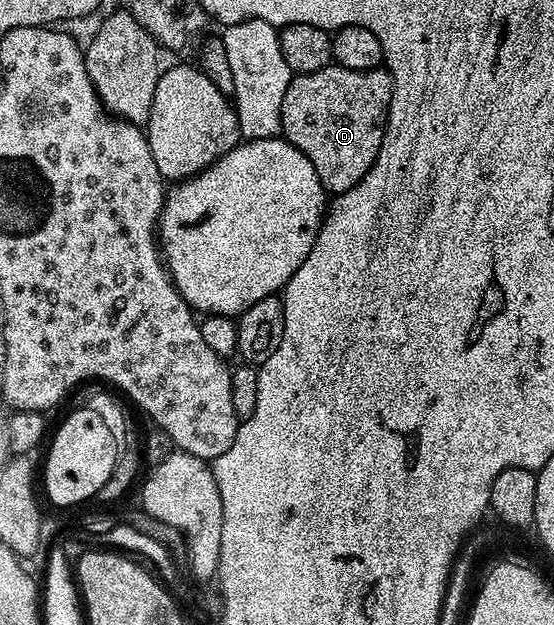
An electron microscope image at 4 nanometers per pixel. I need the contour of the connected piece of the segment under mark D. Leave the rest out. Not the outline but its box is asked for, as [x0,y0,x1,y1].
[281,63,394,194]

